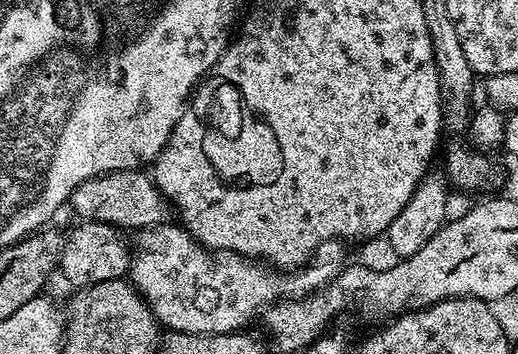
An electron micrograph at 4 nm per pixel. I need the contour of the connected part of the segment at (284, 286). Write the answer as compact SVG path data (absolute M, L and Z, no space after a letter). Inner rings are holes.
M165 223L162 225L156 225L153 229L139 230L139 232L135 234L135 237L136 245L134 241L134 248L130 253L131 284L136 286L136 290L140 292L140 296L143 297L147 305L152 308L152 314L155 315L157 322L159 322L165 330L173 333L235 333L243 330L245 326L247 326L244 324L246 324L256 312L257 316L261 310L269 305L272 305L276 301L289 301L290 299L298 299L299 297L309 297L309 295L316 292L317 289L323 289L325 285L329 285L329 283L346 268L346 260L344 261L345 246L341 244L339 240L322 243L322 247L318 247L316 249L315 255L312 256L311 261L309 261L307 265L301 265L300 268L295 271L281 271L259 259L243 257L237 253L222 251L221 249L209 251L205 249L199 241L195 241L195 239L192 238L192 234L189 233L187 229L176 223Z

